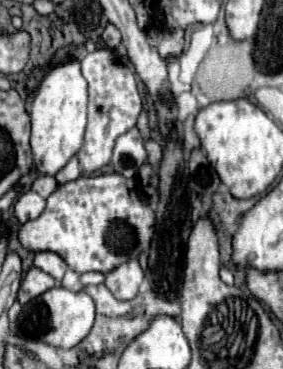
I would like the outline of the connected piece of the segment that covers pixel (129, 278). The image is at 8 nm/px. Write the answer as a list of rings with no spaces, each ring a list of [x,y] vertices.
[[[131,258],[129,262],[117,266],[115,270],[111,270],[107,274],[105,286],[115,294],[115,298],[131,300],[139,292],[139,286],[141,286],[143,278],[145,278],[145,274],[139,266],[139,260]]]

